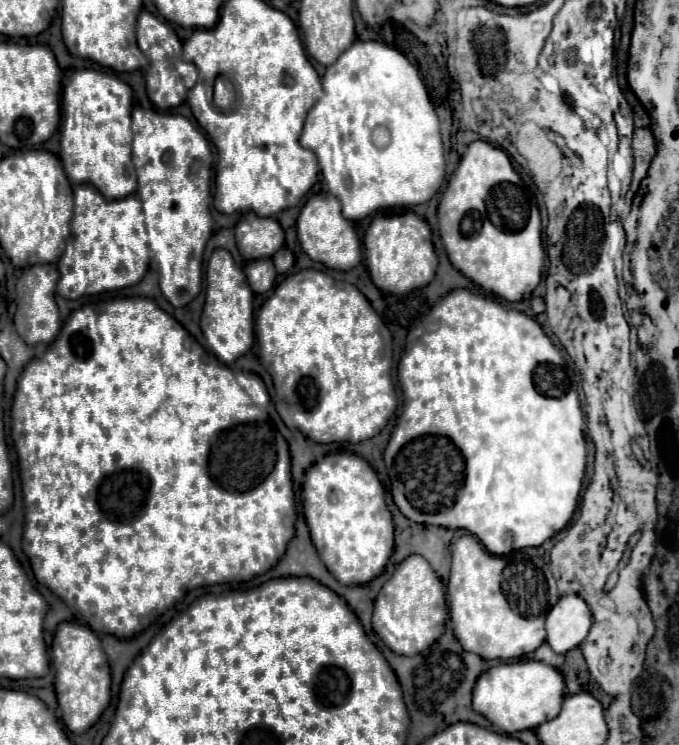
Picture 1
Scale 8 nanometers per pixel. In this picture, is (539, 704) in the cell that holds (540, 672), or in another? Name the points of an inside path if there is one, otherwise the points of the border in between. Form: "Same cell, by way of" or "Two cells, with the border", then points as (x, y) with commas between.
Same cell, by way of (537, 688)

